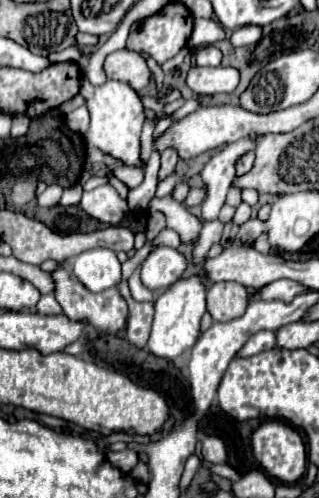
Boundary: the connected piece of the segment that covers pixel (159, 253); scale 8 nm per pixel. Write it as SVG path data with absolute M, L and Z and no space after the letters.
M158 247L148 255L142 265L142 283L148 289L166 289L172 281L178 281L186 271L186 257L172 247Z

